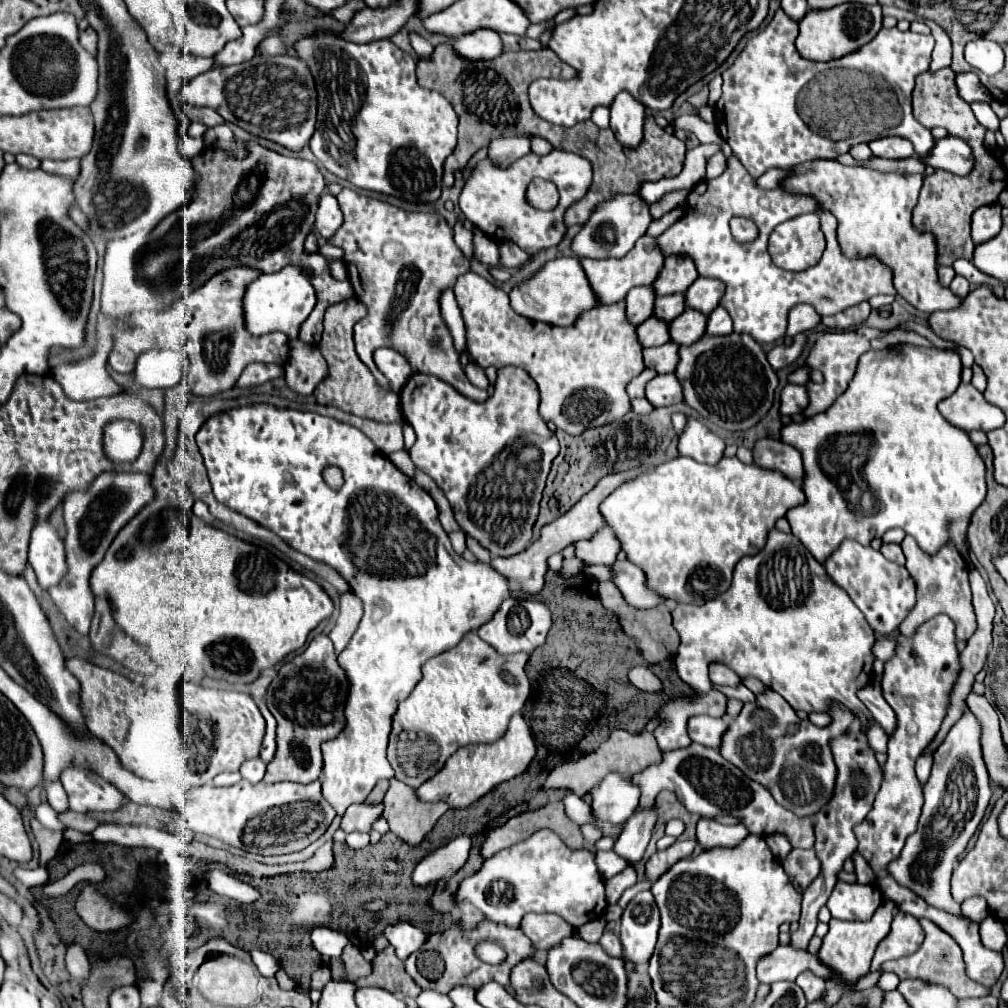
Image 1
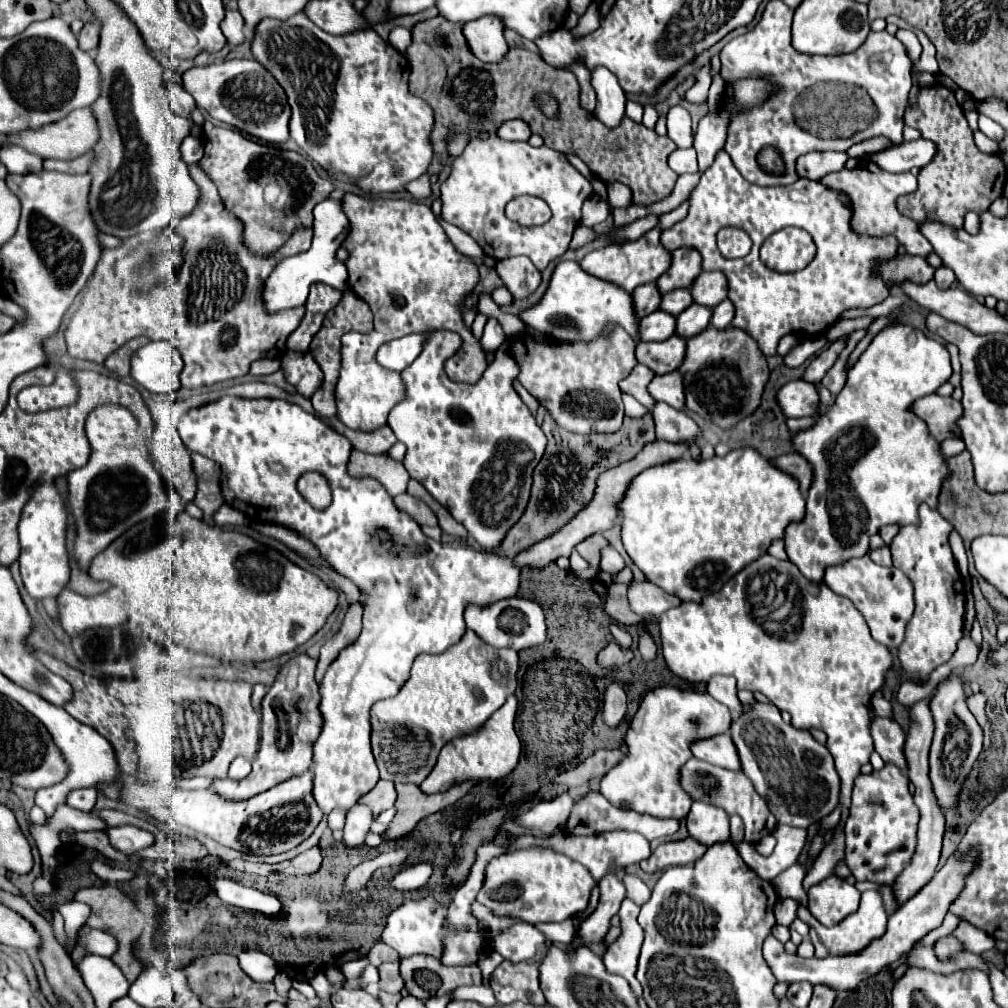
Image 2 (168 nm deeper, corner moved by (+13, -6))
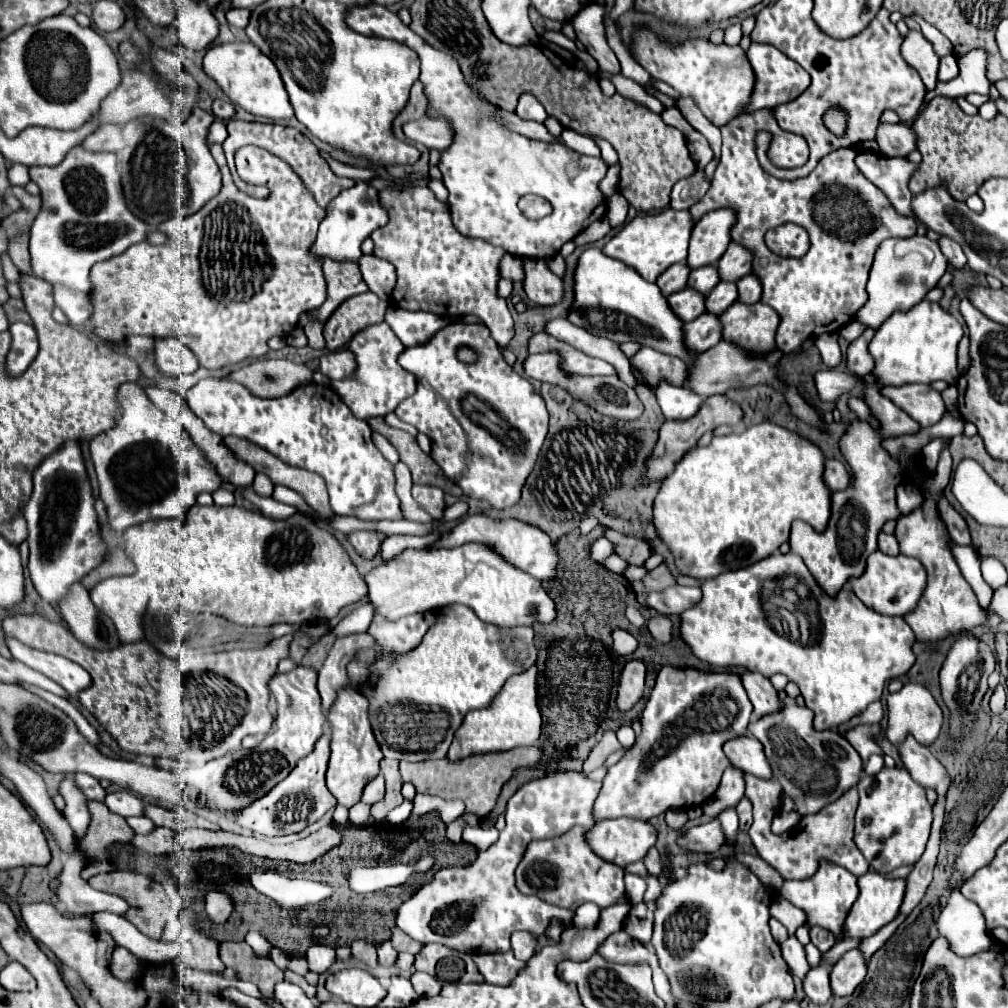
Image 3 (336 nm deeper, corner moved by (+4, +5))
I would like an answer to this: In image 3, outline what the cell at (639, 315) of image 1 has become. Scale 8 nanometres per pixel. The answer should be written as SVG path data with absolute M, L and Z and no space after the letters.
M676 263L670 269L666 269L666 273L662 273L662 277L658 277L656 285L662 289L662 293L668 297L680 289L684 289L688 285L688 275L690 275L690 267L688 263Z

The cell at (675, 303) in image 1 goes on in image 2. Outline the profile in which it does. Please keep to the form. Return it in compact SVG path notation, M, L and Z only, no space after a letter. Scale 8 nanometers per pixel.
M679 288L679 290L663 294L659 310L669 312L671 316L677 316L677 314L681 314L691 304L693 304L693 298L689 296L689 288Z

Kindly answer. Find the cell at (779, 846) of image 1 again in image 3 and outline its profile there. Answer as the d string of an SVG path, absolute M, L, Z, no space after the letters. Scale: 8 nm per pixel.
M780 811L780 815L776 815L774 821L772 821L772 831L774 831L776 835L780 835L780 833L792 829L798 821L800 821L800 815L798 815L796 811L790 811L790 813Z

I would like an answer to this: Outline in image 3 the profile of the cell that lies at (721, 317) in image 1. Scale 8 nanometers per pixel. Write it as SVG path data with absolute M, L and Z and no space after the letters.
M746 275L736 285L738 285L738 293L740 293L738 301L748 303L748 305L754 305L754 303L760 301L760 297L762 297L762 283L760 283L760 279L756 275Z

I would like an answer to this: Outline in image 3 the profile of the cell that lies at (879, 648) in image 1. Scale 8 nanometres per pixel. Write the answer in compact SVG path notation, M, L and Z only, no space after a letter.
M944 447L940 453L936 473L932 473L922 487L924 503L916 511L900 517L894 531L900 545L900 553L908 557L916 557L926 569L926 587L922 591L922 597L918 599L916 607L904 615L904 621L914 629L918 641L928 643L932 647L944 641L950 633L958 633L962 629L970 631L974 625L990 625L990 627L998 625L998 617L990 615L986 609L980 607L972 587L962 577L960 567L948 547L950 535L938 515L938 497L940 497L940 491L950 481L950 471L952 471L952 457L948 447Z

